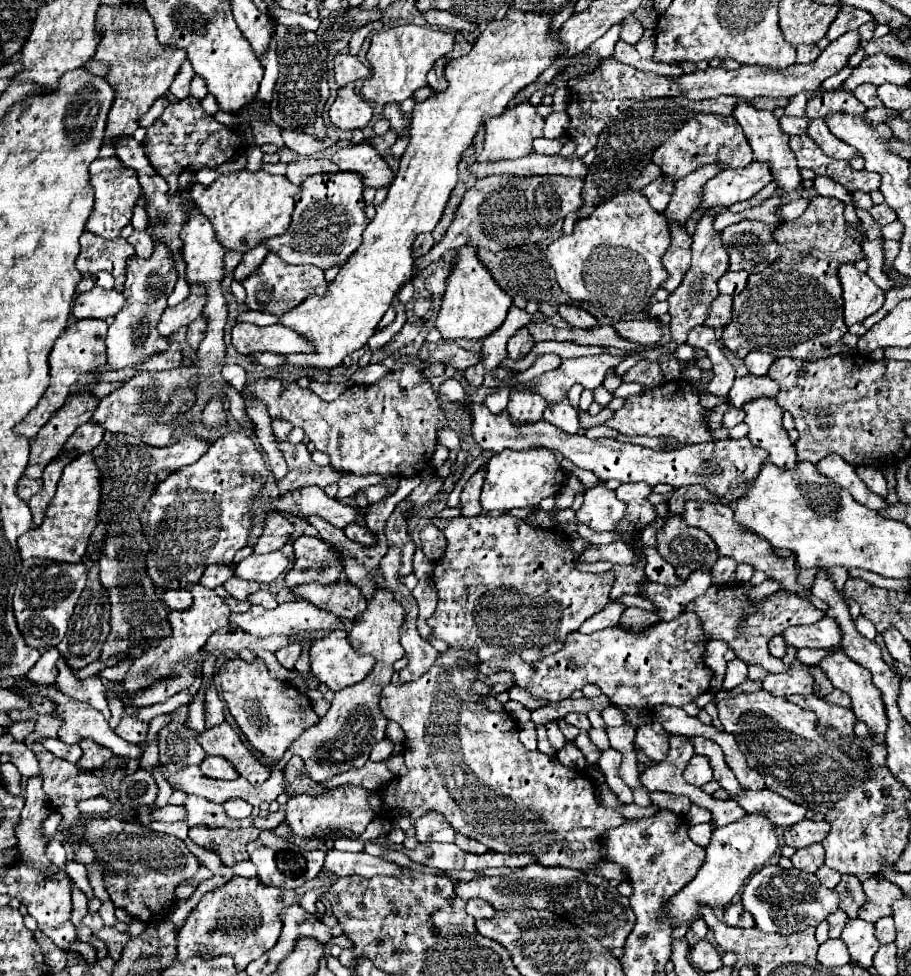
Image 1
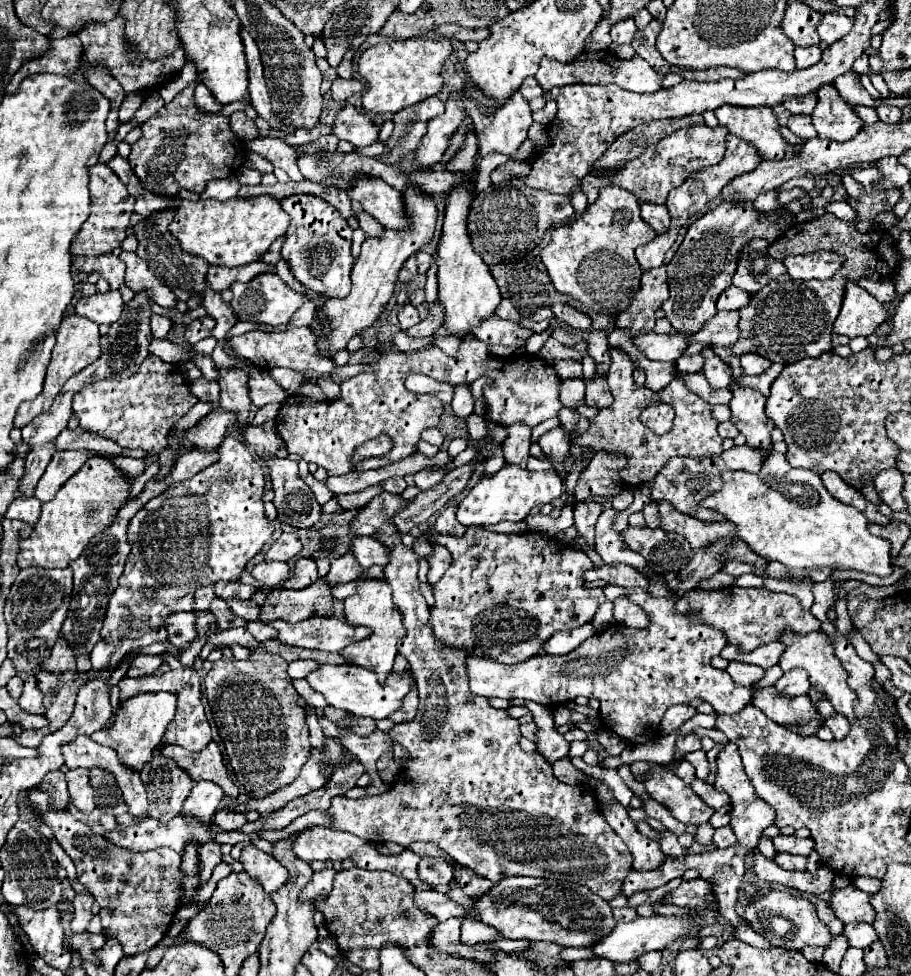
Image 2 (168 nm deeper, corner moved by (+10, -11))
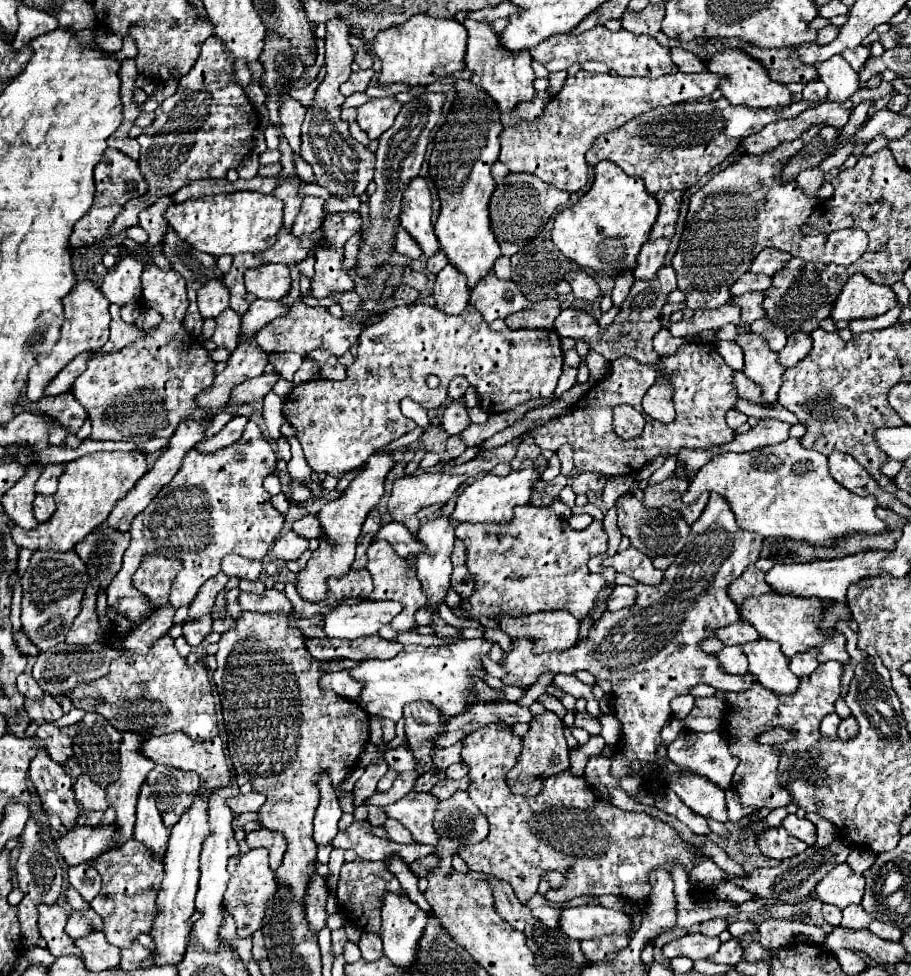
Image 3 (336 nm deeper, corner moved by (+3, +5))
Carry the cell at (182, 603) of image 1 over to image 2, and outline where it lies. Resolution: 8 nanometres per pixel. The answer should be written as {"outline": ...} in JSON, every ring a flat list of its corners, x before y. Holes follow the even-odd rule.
{"outline":[[176,612,174,616,166,618,166,630,168,630,168,640,172,646,184,646,196,638,194,630,194,614,192,612]]}

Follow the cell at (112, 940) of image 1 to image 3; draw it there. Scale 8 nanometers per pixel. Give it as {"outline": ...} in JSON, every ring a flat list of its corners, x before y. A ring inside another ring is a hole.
{"outline":[[87,908,87,910,71,910,69,912,67,934,73,940,83,938,83,936,89,936,91,932,99,932,101,928,103,928,103,920,91,908]]}

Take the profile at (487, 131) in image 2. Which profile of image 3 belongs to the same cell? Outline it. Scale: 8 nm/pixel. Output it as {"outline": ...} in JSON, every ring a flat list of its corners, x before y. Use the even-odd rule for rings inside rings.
{"outline":[[457,14,455,20,459,20,469,32,465,62,467,62,467,68,473,72,471,82,475,86,483,88,485,92,489,92,489,96,497,102,501,112,515,108,519,102,533,100,535,72,531,68,531,56,527,52,509,52,507,48,503,48,499,34,495,30,491,30,489,22,475,22,467,14]]}

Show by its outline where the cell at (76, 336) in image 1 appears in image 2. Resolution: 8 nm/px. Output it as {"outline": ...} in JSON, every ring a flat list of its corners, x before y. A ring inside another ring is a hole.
{"outline":[[76,314,72,316,66,316,56,332,56,346,52,350,52,360,48,364,48,372,46,372,46,380,44,380,44,390,42,394,36,396,36,400,32,402,22,402,18,412,16,412,16,418,14,418,14,428,22,430,30,420,34,420,34,416,46,412,46,408,50,408,50,404,54,402,54,396,62,390,62,384,82,372,82,368,90,366,94,360,100,358,100,344,98,344,98,338,100,338,100,332,98,332,98,324,96,322,90,322,86,318,80,318]]}

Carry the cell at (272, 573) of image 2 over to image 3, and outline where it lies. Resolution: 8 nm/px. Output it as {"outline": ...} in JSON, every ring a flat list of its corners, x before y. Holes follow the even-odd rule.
{"outline":[[289,530,285,532,273,546,273,552,279,560,297,560,307,550,309,540,303,536,297,536,297,532]]}

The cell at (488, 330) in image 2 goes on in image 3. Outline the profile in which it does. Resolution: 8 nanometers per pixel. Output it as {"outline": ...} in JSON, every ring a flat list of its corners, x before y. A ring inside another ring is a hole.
{"outline":[[493,272,491,276,481,278,479,284,471,290,471,304,483,314,487,322,507,318,509,314,531,306,531,302,511,280,501,280]]}

